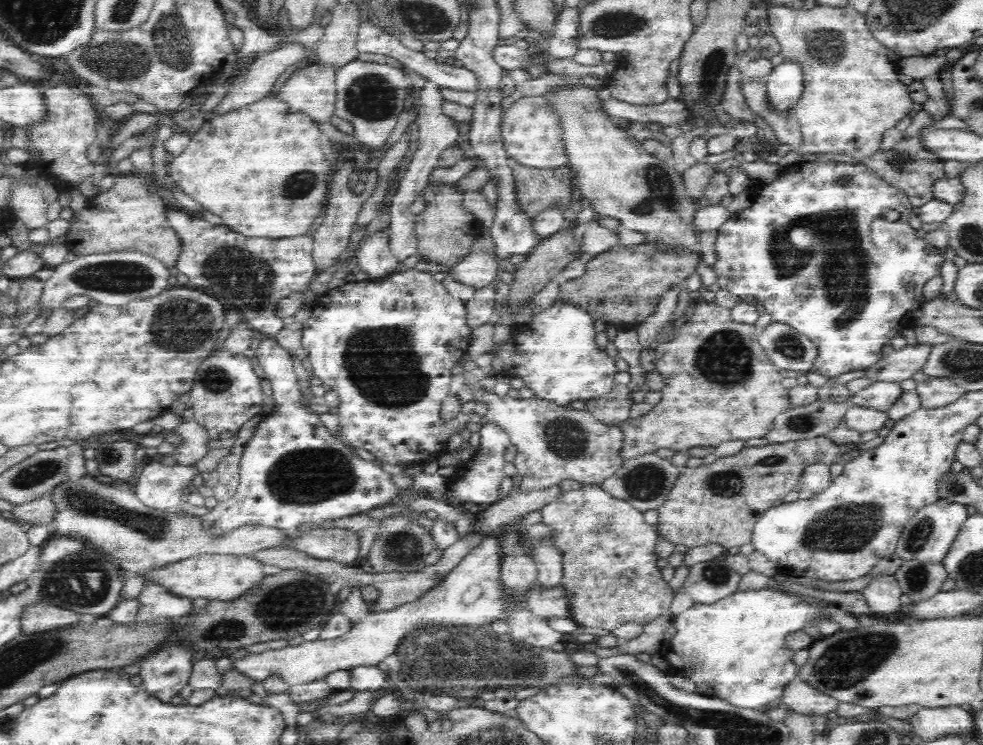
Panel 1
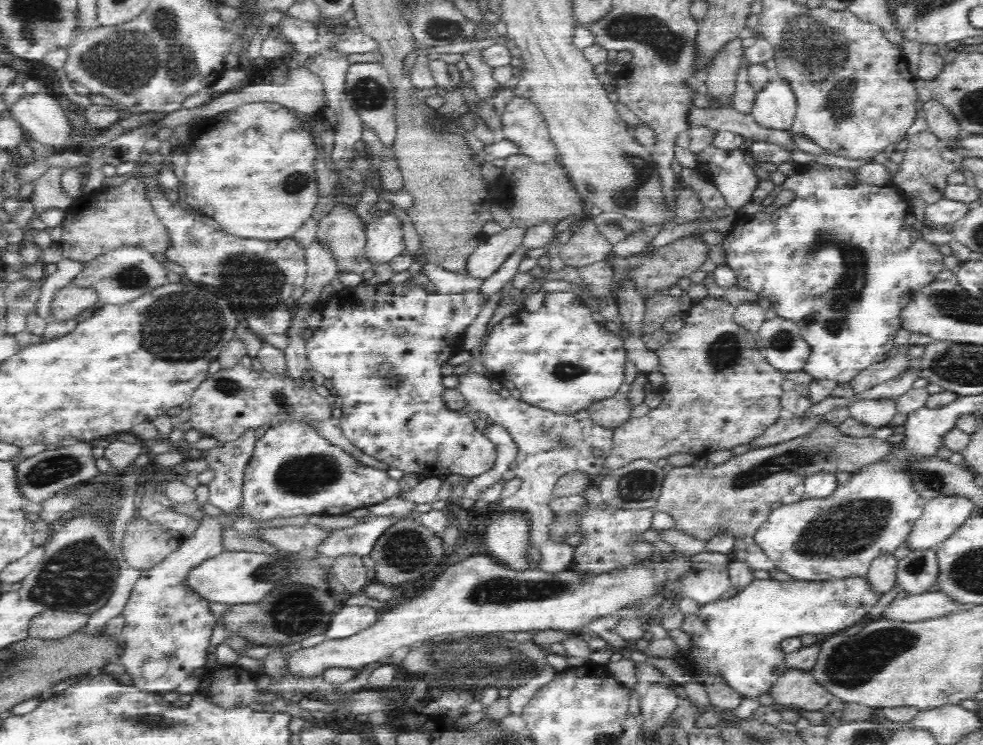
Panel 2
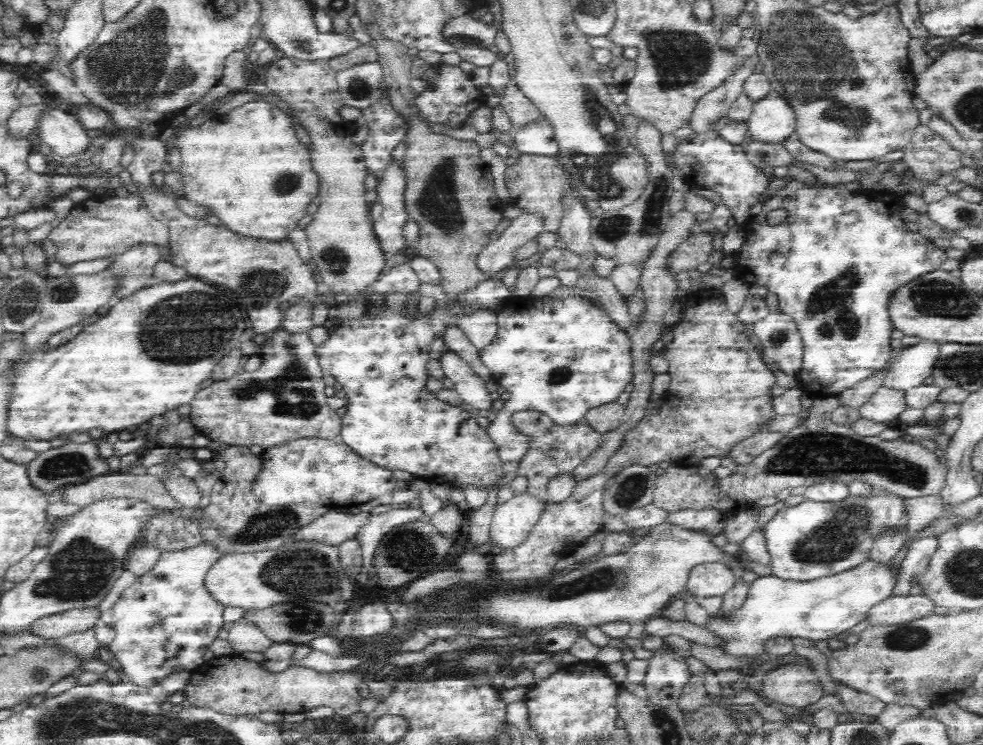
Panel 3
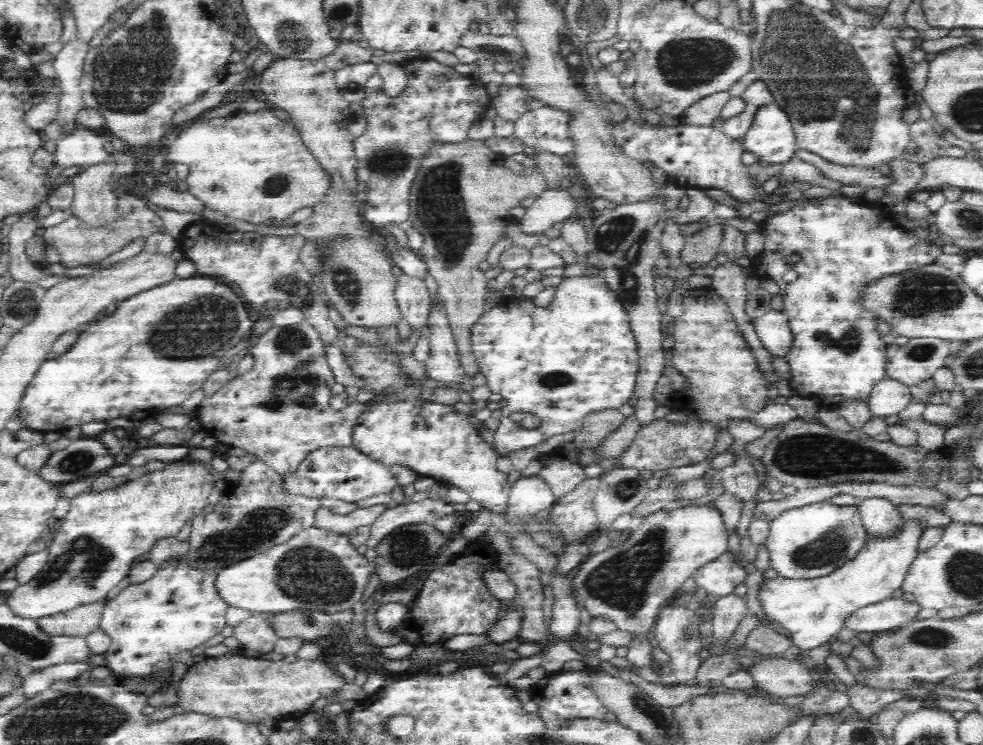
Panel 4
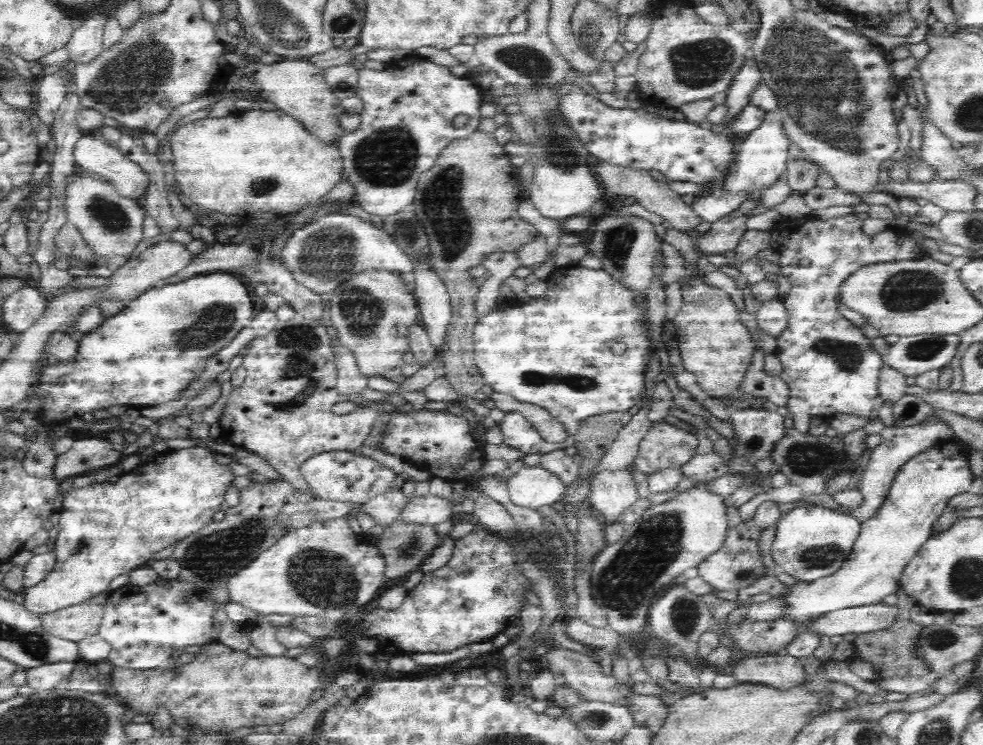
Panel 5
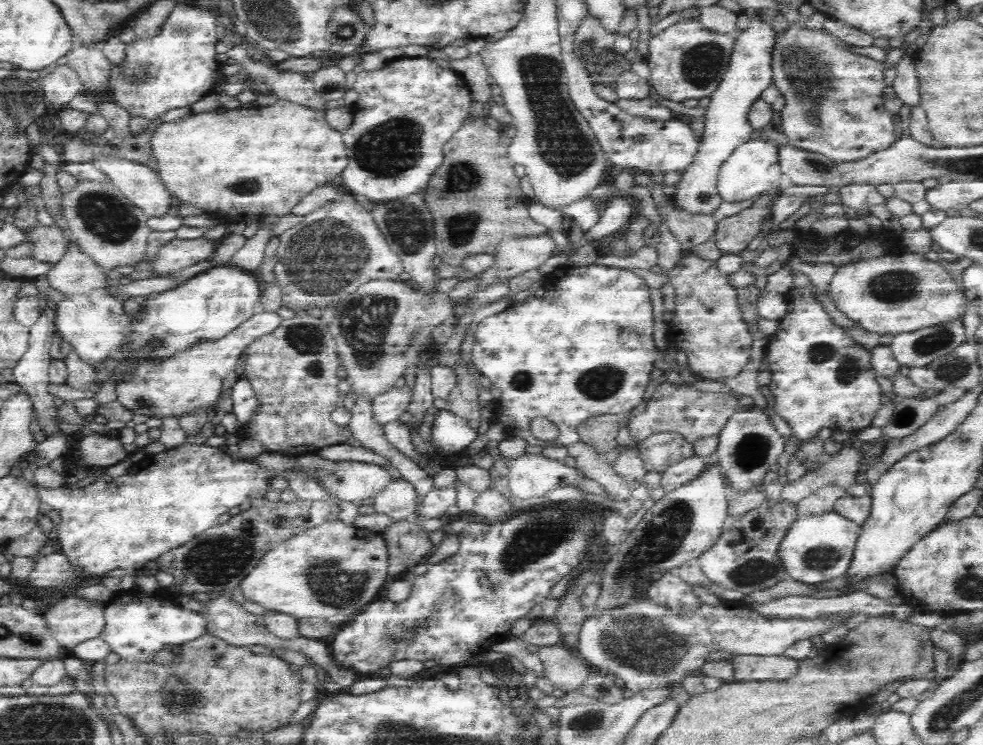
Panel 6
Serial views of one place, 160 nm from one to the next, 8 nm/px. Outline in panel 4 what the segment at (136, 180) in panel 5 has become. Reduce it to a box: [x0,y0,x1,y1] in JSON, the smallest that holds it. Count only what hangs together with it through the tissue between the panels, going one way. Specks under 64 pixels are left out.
[54,126,109,170]

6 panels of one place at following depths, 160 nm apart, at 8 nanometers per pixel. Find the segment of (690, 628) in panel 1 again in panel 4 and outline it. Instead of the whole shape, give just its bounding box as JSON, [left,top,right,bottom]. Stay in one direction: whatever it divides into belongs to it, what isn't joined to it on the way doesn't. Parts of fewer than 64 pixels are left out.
[758,520,922,652]

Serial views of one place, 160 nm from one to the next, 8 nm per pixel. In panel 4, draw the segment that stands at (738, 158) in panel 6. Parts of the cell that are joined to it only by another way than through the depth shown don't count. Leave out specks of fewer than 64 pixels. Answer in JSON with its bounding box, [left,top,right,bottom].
[742,101,796,167]

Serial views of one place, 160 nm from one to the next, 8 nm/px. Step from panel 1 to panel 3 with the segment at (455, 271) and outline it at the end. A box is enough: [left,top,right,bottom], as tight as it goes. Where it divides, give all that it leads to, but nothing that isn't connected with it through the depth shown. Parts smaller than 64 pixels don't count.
[477,214,544,274]

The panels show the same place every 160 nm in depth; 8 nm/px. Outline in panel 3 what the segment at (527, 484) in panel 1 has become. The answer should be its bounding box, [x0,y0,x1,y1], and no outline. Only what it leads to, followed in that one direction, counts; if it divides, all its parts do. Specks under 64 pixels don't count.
[439,348,604,504]

